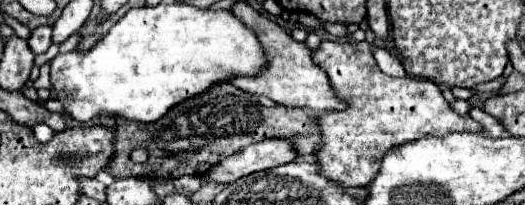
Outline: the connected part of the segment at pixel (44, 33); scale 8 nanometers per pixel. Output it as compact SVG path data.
M40 26L32 32L32 36L28 38L28 46L34 50L34 54L44 54L50 46L52 38L52 28L50 26Z

